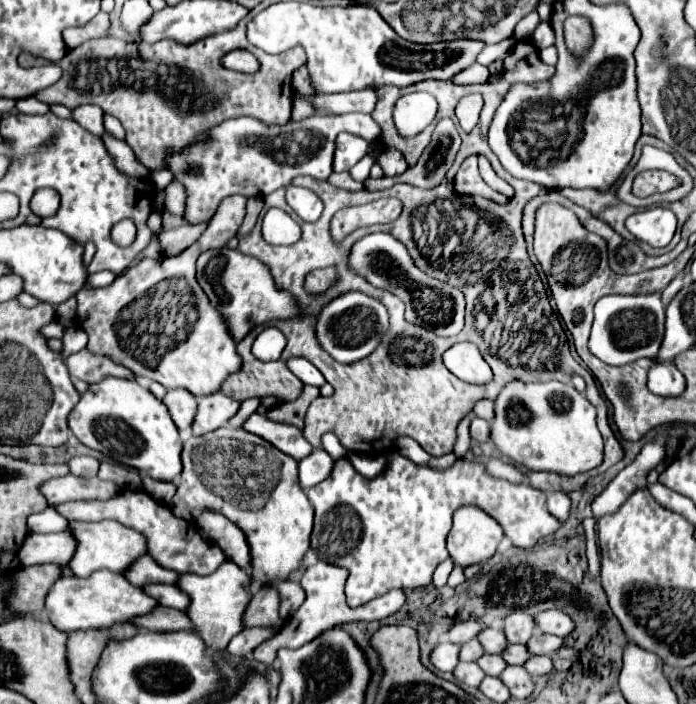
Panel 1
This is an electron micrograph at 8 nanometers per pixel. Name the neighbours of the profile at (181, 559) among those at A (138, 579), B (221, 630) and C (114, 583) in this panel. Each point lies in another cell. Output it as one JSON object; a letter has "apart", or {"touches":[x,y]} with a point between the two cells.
{"A":{"touches":[163,565]},"B":{"touches":[203,575]},"C":"apart"}

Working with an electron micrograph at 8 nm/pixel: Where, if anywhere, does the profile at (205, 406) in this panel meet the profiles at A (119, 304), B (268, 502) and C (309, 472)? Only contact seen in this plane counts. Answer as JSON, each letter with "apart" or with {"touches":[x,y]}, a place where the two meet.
{"A":{"touches":[208,394]},"B":{"touches":[211,431]},"C":"apart"}

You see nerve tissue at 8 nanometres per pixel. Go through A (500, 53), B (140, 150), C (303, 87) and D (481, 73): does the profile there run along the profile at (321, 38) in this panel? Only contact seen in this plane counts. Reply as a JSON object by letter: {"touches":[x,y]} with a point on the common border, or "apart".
{"A":{"touches":[479,53]},"B":{"touches":[277,53]},"C":{"touches":[309,78]},"D":{"touches":[462,70]}}

